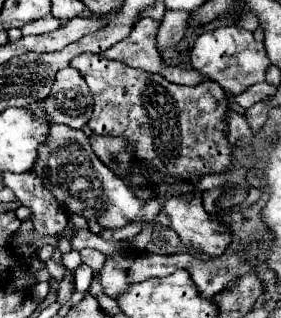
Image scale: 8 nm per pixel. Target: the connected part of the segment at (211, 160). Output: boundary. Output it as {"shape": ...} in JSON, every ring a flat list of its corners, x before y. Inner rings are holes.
{"shape":[[80,54,70,62,80,74,84,74,90,92,94,96,94,112,88,120,88,126,94,134,102,136,124,136,134,150,134,156,158,171,162,182,166,176,172,178,202,178,206,174,220,174,226,172,232,164,232,150,226,140,226,112,230,110,228,98,224,90,216,82,200,82,198,86,178,86,164,80,160,74,150,74,144,70,134,70,118,60,108,60,100,54]]}

